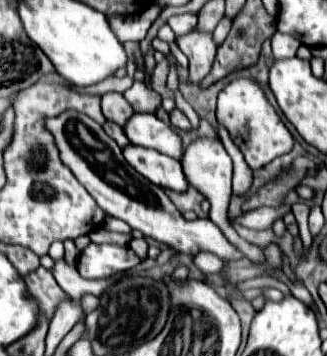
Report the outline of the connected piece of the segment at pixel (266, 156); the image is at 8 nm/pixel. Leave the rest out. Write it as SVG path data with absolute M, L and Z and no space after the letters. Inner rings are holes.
M237 77L223 87L217 101L217 121L227 127L235 145L241 149L251 169L261 169L275 157L285 155L293 149L293 137L273 105L269 103L265 89L253 77Z

